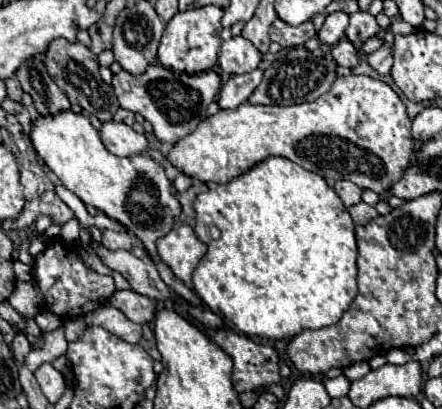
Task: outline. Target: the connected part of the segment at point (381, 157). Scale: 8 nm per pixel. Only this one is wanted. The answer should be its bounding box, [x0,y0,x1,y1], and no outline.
[167,75,415,195]

